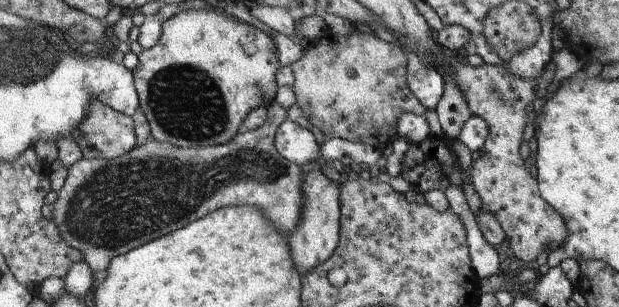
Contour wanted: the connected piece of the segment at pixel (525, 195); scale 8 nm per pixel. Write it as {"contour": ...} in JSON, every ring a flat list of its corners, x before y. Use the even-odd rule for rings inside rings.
{"contour":[[445,52,441,68,436,70,441,75,453,74,453,80,461,88,472,115,483,118,488,124,486,156,476,156,466,173,482,198,481,211,496,218,505,232,506,244,523,262,533,262,541,252,549,254,559,250,559,246,565,246,569,238,568,224,555,207,545,202,540,188,537,188,537,180,529,174,529,166,526,167,525,162,523,134,527,119,530,119,526,108,535,98,535,82,539,82,543,74,535,80,519,78,507,70,505,62,473,67,457,62,450,52]]}

